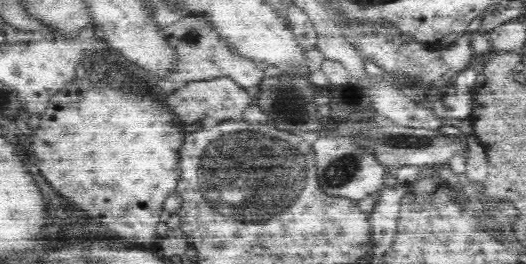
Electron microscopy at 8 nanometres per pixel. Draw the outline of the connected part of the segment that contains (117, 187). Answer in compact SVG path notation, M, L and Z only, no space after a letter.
M86 79L79 80L78 84L68 84L61 96L53 97L41 115L35 135L31 136L34 139L32 149L48 185L62 199L66 199L66 203L84 211L84 215L92 219L90 223L106 227L106 231L116 235L120 243L152 243L158 236L155 228L164 211L164 197L174 192L179 179L177 152L187 129L172 125L175 121L168 123L172 114L160 109L156 98L136 97L130 95L130 91L122 91L128 89L115 89L102 84L96 88Z

